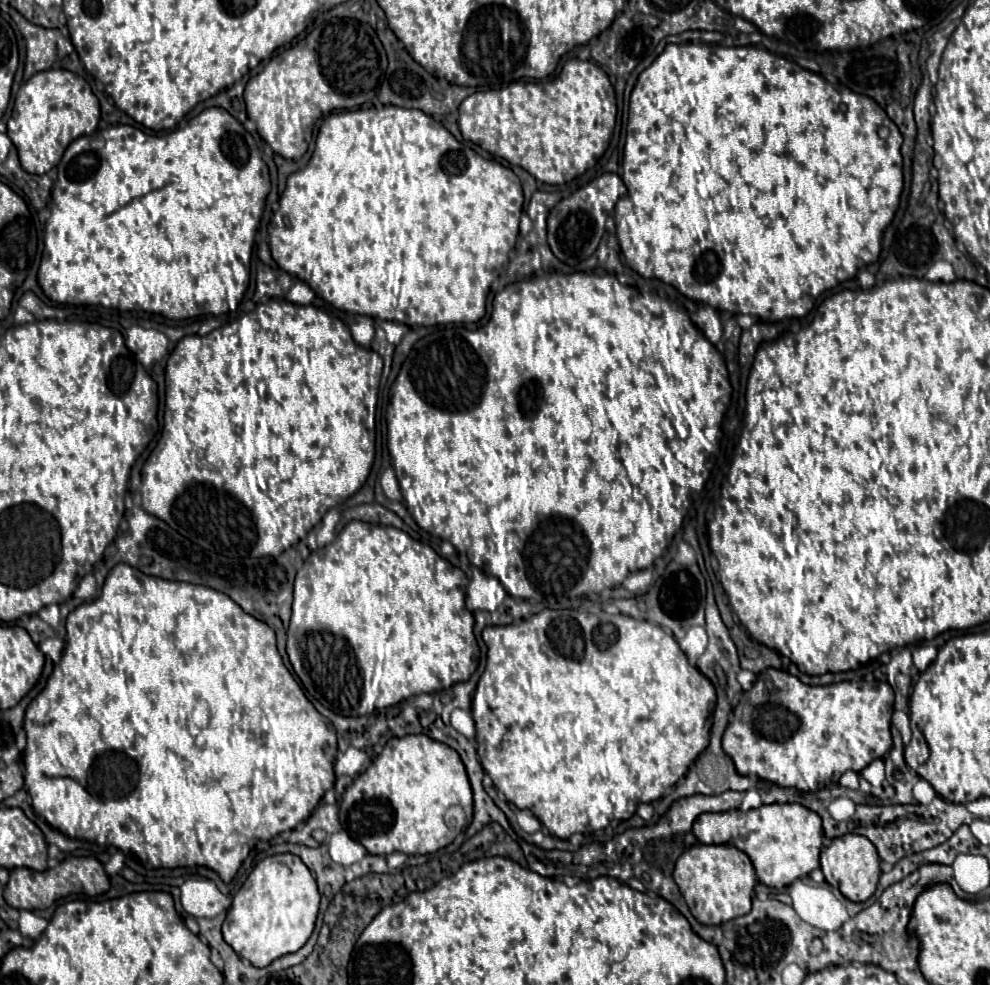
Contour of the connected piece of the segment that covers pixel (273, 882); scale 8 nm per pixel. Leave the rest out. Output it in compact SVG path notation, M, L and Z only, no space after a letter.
M274 854L260 860L248 880L232 898L232 906L222 924L224 940L234 952L256 968L268 966L272 960L300 950L314 930L318 916L320 892L308 866L294 854Z

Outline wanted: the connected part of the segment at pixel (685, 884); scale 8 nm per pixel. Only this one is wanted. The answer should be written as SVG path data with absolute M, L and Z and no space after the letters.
M694 844L676 860L672 874L690 912L702 924L722 924L750 912L756 874L750 858L732 844Z

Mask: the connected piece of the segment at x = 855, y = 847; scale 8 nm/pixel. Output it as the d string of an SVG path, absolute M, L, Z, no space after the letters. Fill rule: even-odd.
M844 834L840 838L832 838L828 846L822 846L820 868L824 872L824 878L834 888L838 888L844 898L848 898L852 902L864 902L876 890L878 876L880 876L880 856L878 856L874 844L866 836Z

